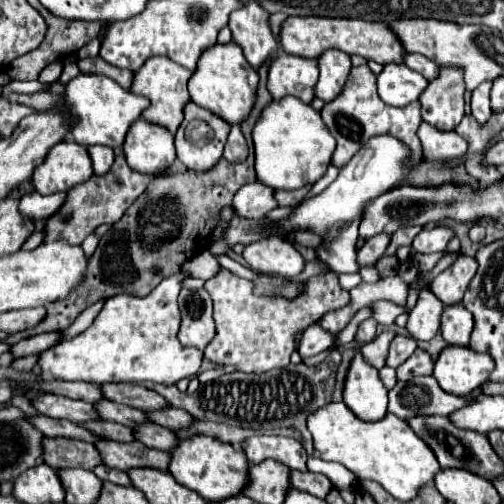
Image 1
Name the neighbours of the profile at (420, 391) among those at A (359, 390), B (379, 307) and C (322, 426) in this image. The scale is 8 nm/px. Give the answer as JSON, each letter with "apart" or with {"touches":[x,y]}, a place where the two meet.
{"A":{"touches":[387,401]},"B":"apart","C":{"touches":[396,416]}}

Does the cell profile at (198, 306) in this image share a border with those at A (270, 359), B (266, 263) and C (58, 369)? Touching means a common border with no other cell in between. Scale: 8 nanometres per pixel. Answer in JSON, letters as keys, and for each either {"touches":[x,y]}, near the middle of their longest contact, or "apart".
{"A":{"touches":[212,316]},"B":"apart","C":{"touches":[179,325]}}

